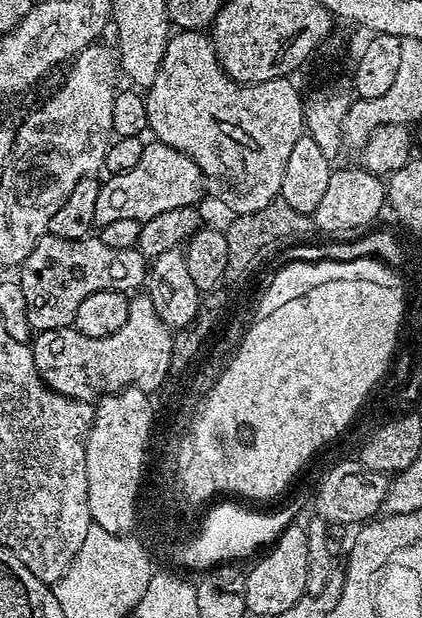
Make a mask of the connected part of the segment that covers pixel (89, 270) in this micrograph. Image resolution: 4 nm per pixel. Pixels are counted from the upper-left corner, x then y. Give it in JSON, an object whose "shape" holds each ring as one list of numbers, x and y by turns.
{"shape":[[88,235,80,241,45,236,37,247,29,251,17,269,17,280,25,295,32,330,66,329,74,326,77,307,81,299,93,291,117,291,130,294,144,284,149,272,148,258,141,256,138,248,118,249,105,247,98,235]]}

